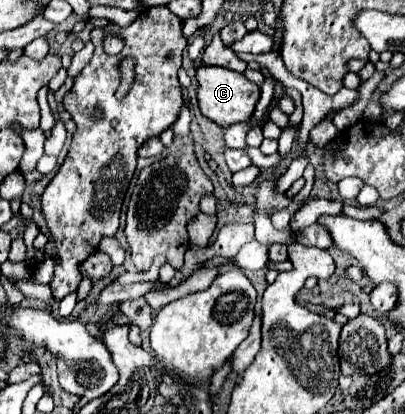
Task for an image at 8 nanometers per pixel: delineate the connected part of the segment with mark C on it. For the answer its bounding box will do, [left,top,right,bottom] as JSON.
[196,66,260,128]

